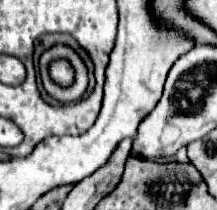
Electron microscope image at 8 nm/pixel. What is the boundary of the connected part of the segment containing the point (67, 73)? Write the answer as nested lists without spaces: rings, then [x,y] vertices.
[[[56,59],[48,67],[50,79],[60,87],[70,87],[74,83],[74,67],[66,59]]]

